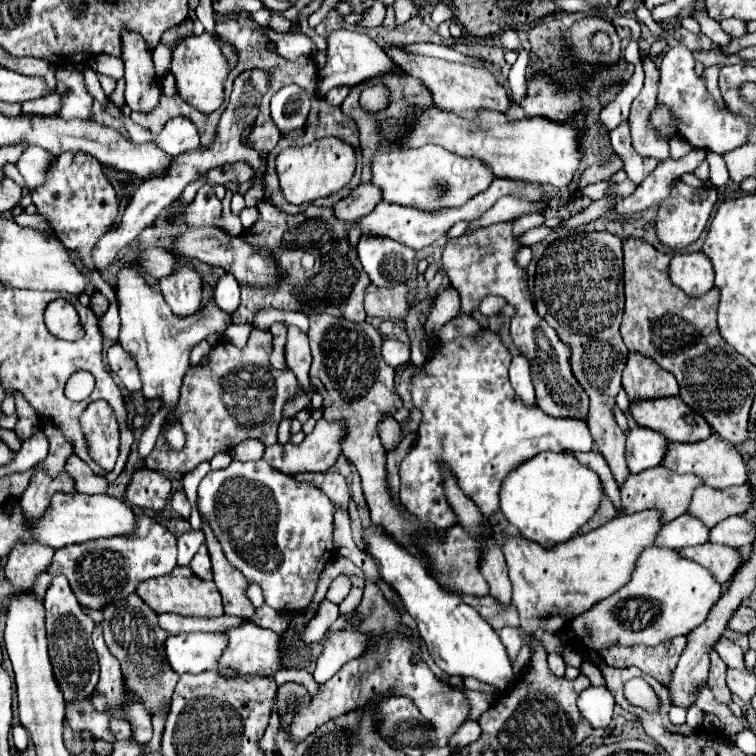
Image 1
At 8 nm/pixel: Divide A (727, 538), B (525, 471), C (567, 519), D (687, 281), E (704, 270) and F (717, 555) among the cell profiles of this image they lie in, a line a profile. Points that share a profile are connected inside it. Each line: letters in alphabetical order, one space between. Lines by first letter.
A
B C
D E
F

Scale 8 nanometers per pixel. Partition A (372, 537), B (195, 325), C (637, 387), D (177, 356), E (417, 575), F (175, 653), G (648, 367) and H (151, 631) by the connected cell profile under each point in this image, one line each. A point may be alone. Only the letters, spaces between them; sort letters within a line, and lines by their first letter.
A E
B D
C G
F
H

